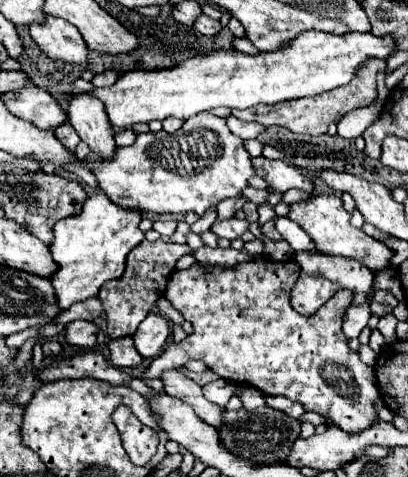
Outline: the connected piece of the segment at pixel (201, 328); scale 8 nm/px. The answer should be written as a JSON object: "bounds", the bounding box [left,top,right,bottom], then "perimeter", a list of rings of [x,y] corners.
{"bounds":[140,259,380,433],"perimeter":[[[256,259],[238,263],[230,269],[208,269],[204,271],[200,265],[192,265],[186,271],[174,271],[168,279],[168,287],[164,297],[170,305],[182,313],[186,321],[194,325],[194,333],[188,335],[182,343],[170,343],[166,351],[152,359],[152,363],[142,371],[140,379],[158,379],[162,371],[182,367],[190,359],[204,361],[214,373],[232,383],[248,383],[262,393],[282,395],[290,401],[300,403],[306,411],[314,411],[326,419],[326,423],[338,425],[346,433],[362,433],[372,427],[378,419],[376,399],[380,399],[376,373],[372,367],[364,365],[356,351],[348,349],[348,339],[342,333],[342,317],[350,307],[352,293],[336,293],[330,297],[316,313],[300,315],[290,299],[292,289],[300,277],[300,267],[296,261],[290,263],[274,263],[270,259]]]}

